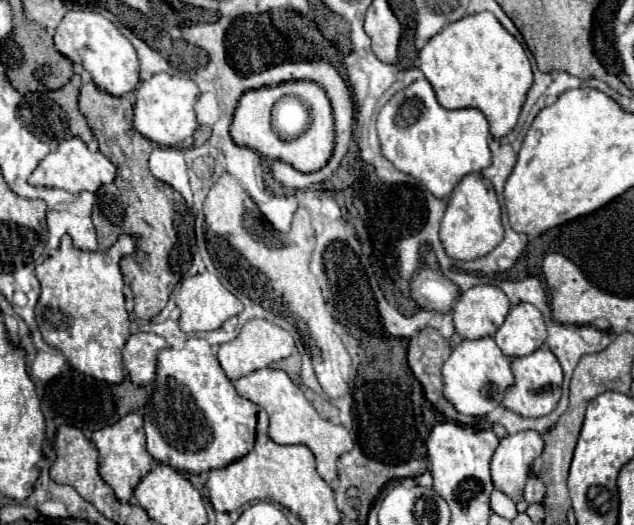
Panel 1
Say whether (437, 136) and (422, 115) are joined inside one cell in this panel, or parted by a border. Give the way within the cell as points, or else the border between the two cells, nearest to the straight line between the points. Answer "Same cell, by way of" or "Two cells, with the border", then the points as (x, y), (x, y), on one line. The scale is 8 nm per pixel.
Same cell, by way of (435, 136)

